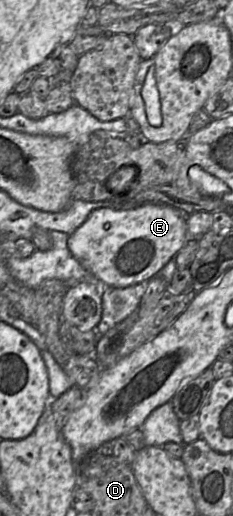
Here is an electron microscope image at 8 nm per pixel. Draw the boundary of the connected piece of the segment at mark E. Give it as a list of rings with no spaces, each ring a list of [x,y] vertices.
[[[148,203],[130,210],[100,208],[94,210],[86,221],[69,235],[67,247],[95,281],[107,287],[124,288],[148,282],[175,257],[191,238],[187,232],[187,217],[181,210],[165,204]]]

